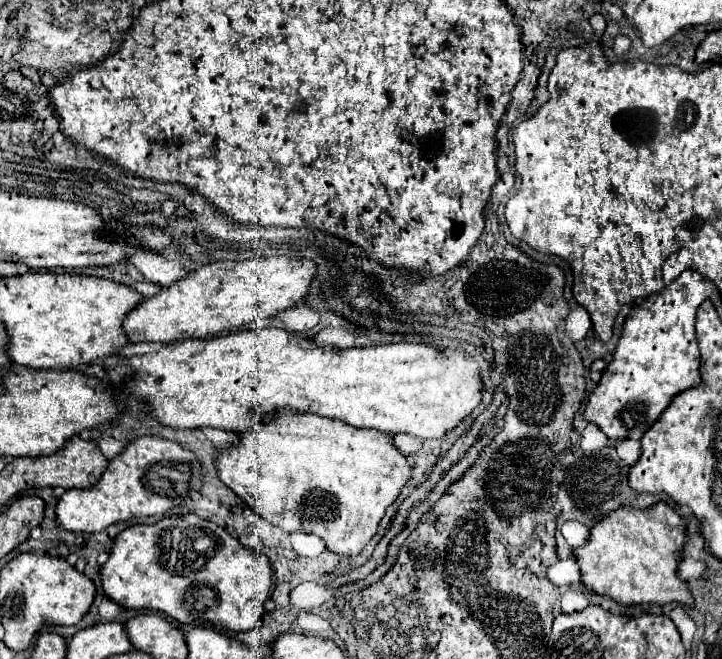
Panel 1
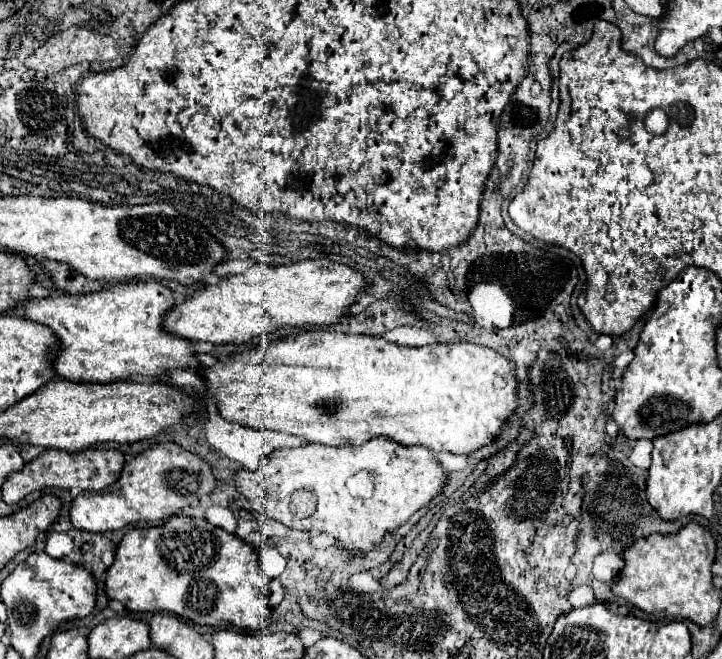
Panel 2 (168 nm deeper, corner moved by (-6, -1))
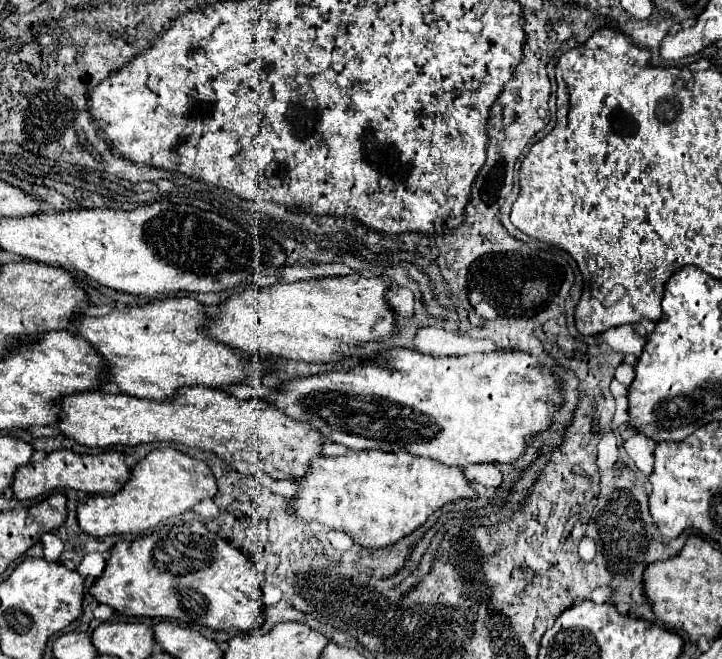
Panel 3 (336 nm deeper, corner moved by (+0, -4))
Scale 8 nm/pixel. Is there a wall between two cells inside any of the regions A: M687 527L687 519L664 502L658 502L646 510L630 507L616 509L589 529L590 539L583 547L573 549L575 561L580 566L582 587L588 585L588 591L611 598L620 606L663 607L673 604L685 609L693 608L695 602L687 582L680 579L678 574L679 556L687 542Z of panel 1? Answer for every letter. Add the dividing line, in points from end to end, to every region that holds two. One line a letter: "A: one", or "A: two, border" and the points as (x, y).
A: one

